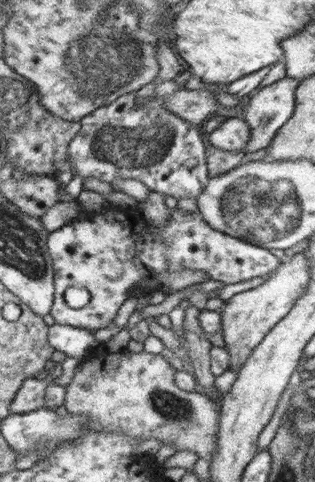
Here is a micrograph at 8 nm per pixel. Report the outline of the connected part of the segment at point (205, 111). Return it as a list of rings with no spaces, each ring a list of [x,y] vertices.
[[[185,87],[169,95],[165,105],[177,116],[195,124],[204,123],[221,110],[214,92]]]

